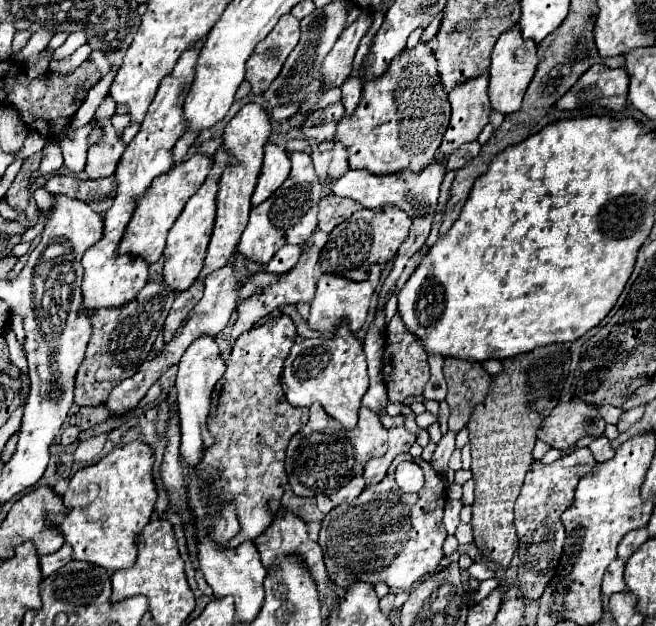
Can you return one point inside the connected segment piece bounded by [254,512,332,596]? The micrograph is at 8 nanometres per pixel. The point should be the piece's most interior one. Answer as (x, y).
(287, 533)

